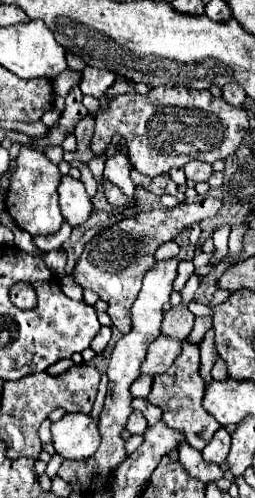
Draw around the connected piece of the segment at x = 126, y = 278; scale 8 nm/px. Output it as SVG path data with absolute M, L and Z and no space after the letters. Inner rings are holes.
M206 196L202 202L182 202L176 208L158 208L138 212L130 218L124 218L100 234L96 234L84 248L78 264L76 264L76 282L82 288L94 290L102 300L106 300L108 316L112 324L122 332L128 334L132 330L130 308L140 292L144 274L154 266L154 252L160 244L174 240L182 230L190 228L194 222L216 216L220 210L220 200Z

